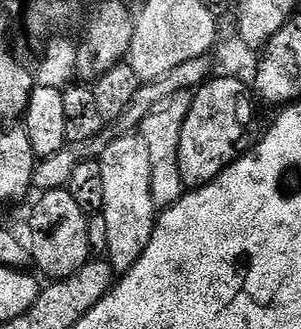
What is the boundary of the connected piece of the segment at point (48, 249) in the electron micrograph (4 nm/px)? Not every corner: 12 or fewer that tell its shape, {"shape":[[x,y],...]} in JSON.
{"shape":[[67,189],[29,215],[32,266],[66,279],[91,258],[90,216]]}

